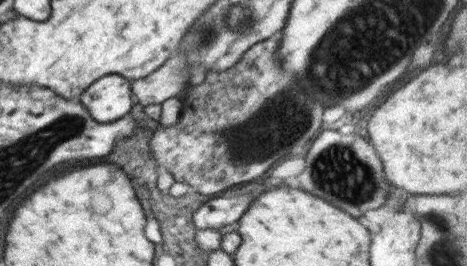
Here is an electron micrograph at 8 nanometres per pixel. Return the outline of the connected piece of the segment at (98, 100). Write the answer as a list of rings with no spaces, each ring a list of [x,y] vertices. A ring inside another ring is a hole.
[[[107,74],[95,80],[95,84],[81,94],[79,102],[85,104],[97,122],[106,123],[130,114],[129,110],[136,101],[132,94],[132,82],[117,74]]]

